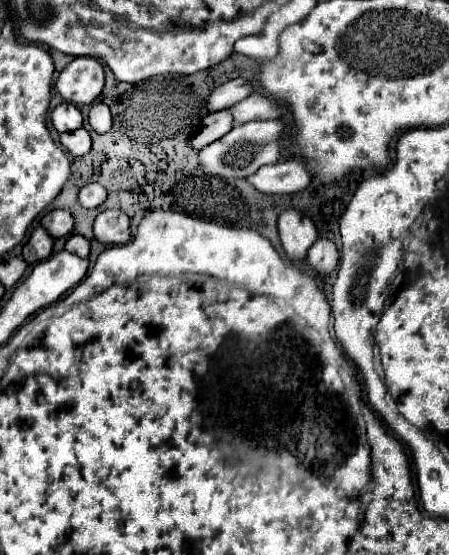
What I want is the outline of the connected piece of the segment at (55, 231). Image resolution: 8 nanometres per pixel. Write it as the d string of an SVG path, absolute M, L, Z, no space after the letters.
M53 209L41 219L41 225L45 225L49 235L57 239L57 237L67 237L73 231L75 219L69 209Z

